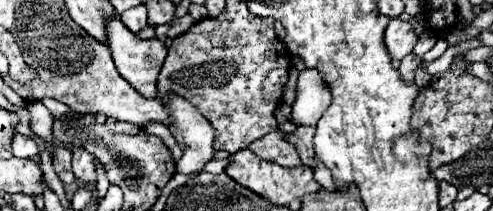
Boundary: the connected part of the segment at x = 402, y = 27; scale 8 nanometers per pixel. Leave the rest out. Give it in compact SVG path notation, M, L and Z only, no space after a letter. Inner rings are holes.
M390 19L386 35L384 35L384 43L392 55L392 59L404 59L406 55L412 53L414 45L418 41L418 35L414 31L414 27L408 21L402 19Z

